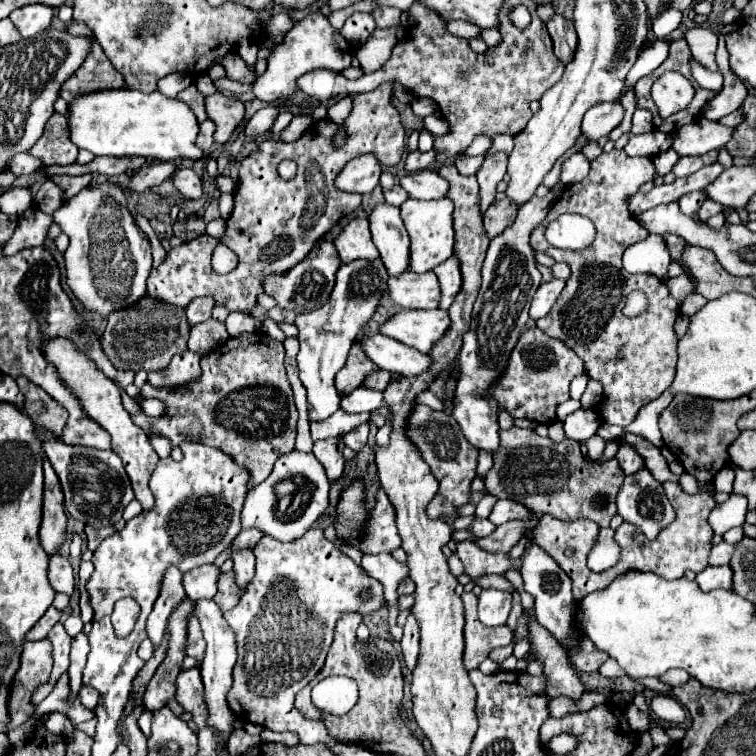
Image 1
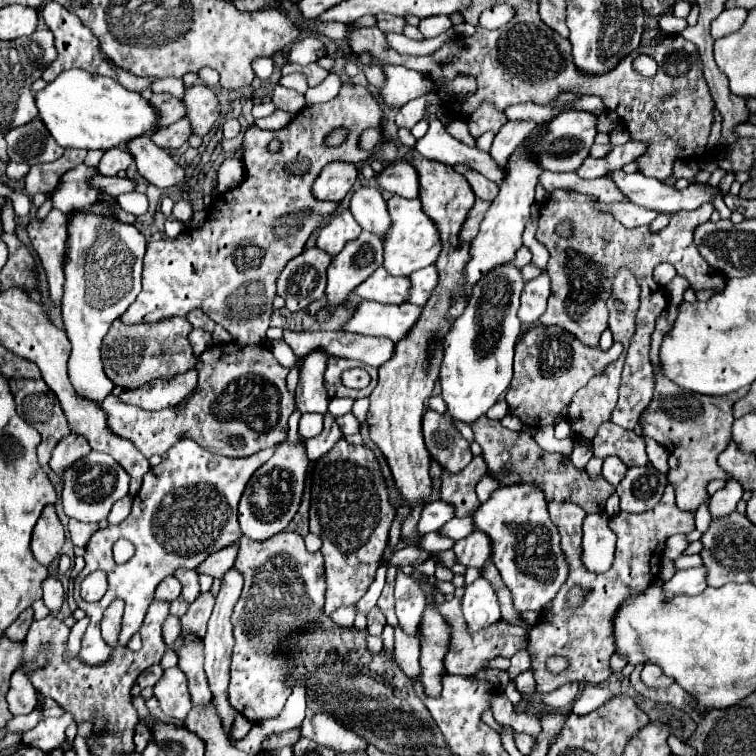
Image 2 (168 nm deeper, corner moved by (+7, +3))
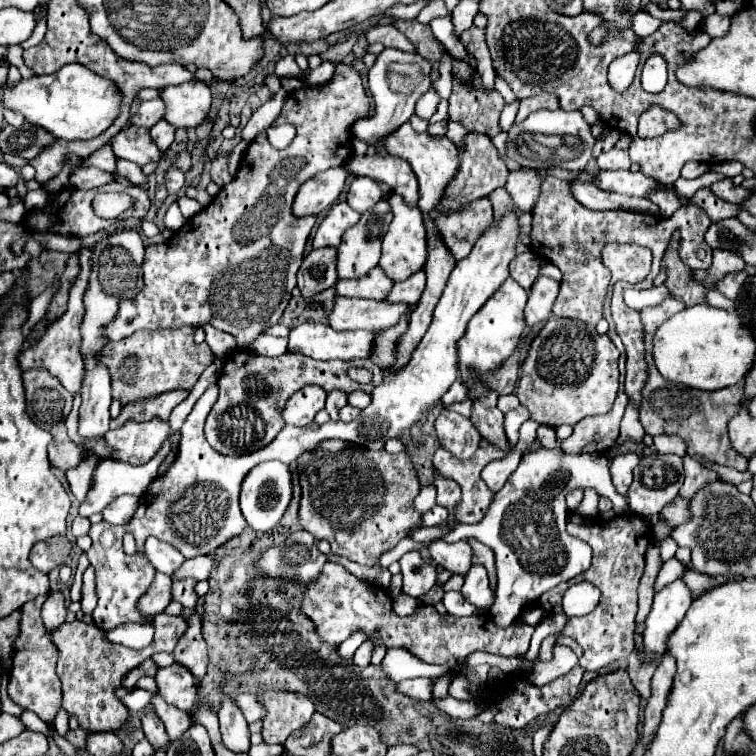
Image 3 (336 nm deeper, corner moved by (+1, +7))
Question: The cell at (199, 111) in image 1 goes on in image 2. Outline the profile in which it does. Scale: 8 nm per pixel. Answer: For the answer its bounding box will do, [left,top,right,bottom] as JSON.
[149,93,185,127]

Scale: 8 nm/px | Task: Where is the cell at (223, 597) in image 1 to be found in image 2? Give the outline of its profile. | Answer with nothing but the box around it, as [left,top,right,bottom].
[171,591,215,651]

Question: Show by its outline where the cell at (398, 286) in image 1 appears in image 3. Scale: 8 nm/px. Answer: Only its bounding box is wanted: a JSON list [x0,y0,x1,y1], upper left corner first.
[335,267,395,299]

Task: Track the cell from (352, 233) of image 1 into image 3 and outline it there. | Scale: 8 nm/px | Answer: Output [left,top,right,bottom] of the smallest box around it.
[313,201,361,247]

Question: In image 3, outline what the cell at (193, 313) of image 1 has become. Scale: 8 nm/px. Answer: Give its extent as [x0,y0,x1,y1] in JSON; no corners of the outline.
[203,325,237,359]

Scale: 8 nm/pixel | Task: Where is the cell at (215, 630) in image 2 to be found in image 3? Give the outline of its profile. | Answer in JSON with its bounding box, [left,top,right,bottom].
[217,695,249,751]

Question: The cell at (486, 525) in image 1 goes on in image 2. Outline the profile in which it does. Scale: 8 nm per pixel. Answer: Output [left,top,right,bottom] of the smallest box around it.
[439,517,473,541]

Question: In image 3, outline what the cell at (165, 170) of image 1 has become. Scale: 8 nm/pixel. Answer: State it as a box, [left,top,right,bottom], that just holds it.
[69,167,115,189]

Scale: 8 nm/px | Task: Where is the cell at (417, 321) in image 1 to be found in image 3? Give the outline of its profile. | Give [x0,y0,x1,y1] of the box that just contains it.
[329,297,409,333]

